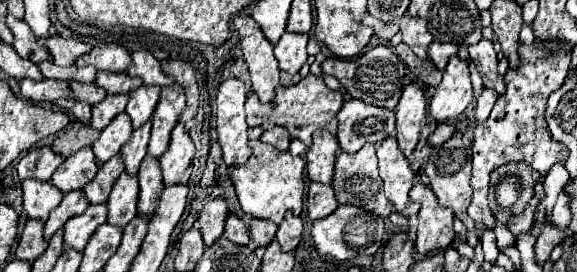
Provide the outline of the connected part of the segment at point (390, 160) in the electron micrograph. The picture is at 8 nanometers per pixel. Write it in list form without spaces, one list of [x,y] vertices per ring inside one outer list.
[[[394,138],[382,140],[378,148],[378,166],[380,166],[380,178],[384,180],[384,194],[394,204],[398,214],[410,216],[416,214],[420,208],[412,204],[408,192],[414,186],[414,174],[410,168],[410,162],[398,148]]]

